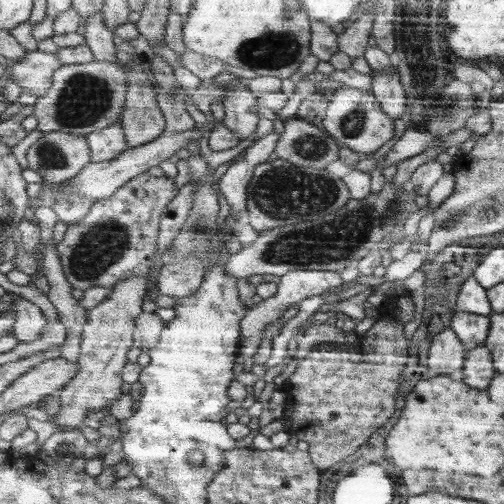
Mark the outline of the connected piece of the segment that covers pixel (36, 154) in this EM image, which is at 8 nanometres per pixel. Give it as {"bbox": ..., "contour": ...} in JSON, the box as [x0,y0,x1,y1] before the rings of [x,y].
{"bbox":[28,132,92,183],"contour":[[[50,132],[36,142],[28,153],[30,168],[36,170],[46,182],[63,183],[76,177],[80,171],[92,163],[90,140],[82,136],[72,136],[68,132]]]}

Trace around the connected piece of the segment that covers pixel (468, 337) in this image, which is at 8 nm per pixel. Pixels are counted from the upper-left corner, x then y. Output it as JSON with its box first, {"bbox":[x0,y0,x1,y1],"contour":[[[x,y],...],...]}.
{"bbox":[451,311,490,350],"contour":[[[456,311],[451,325],[456,337],[466,350],[485,345],[490,330],[489,315]]]}

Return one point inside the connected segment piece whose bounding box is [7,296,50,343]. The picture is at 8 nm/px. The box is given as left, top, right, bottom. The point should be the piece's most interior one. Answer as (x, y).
(32, 323)

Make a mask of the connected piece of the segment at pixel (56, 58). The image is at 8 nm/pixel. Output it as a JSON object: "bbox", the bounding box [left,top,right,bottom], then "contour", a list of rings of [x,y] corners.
{"bbox":[5,51,64,97],"contour":[[[29,51],[22,61],[10,64],[10,75],[6,74],[5,79],[10,77],[23,92],[41,97],[50,91],[54,85],[54,75],[62,67],[64,62],[60,60],[60,54]]]}

